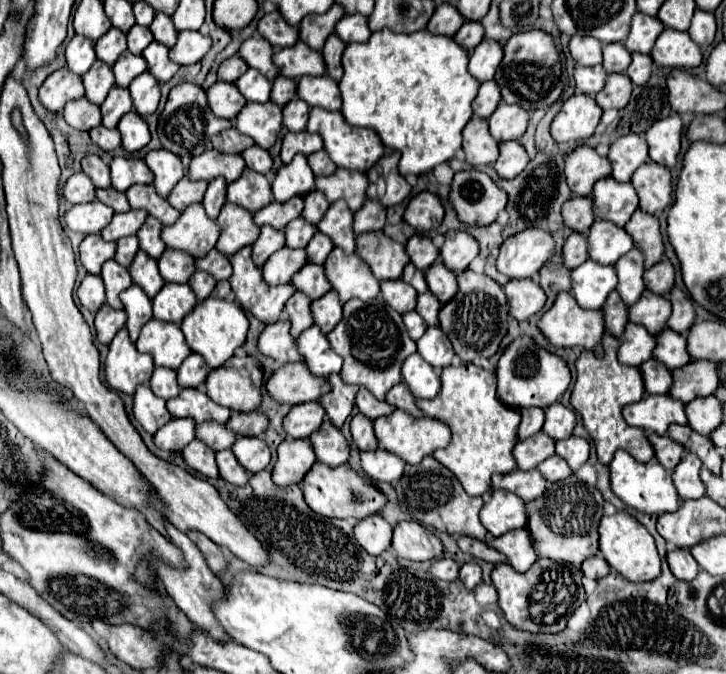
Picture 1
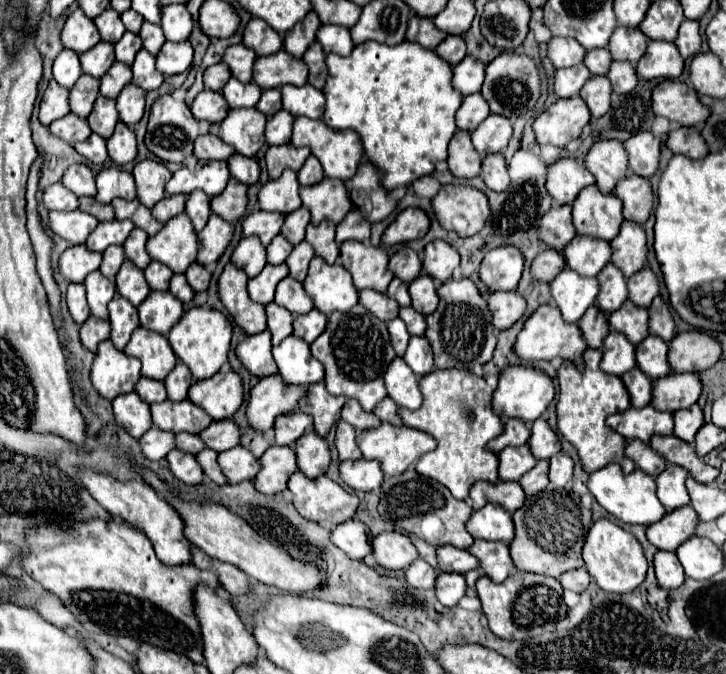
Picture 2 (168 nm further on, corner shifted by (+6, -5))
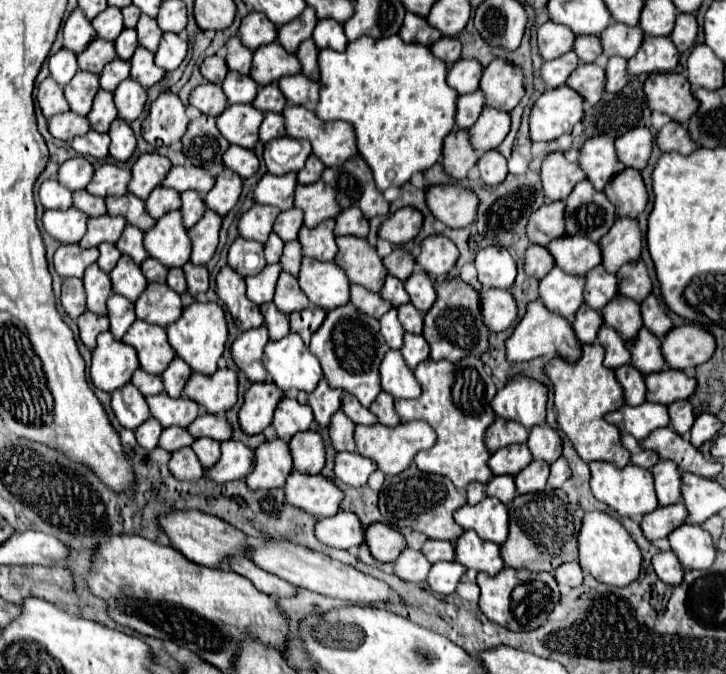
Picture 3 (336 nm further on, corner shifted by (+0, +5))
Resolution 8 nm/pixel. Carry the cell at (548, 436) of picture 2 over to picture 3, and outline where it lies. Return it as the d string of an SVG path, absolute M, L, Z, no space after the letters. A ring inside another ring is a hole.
M546 424L544 426L534 426L530 430L530 436L528 436L526 444L532 452L532 458L540 460L540 462L546 462L546 464L556 462L562 454L562 440L560 440L558 432L552 430Z

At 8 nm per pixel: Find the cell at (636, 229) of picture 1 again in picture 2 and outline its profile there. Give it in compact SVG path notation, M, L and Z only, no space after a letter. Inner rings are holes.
M624 220L620 234L612 240L612 248L612 264L616 264L626 278L636 274L648 262L646 232L640 224Z

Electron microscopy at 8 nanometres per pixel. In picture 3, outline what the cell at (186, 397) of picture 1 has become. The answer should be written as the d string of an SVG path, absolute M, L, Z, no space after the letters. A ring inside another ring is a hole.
M156 394L156 396L148 396L146 402L150 406L150 414L162 424L162 428L168 426L186 428L200 414L200 406L186 396L170 398L166 394Z

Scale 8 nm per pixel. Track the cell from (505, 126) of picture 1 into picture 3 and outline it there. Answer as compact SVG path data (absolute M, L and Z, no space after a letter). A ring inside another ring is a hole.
M486 106L476 124L468 130L470 144L478 152L494 150L506 138L508 130L510 130L510 116L502 110Z

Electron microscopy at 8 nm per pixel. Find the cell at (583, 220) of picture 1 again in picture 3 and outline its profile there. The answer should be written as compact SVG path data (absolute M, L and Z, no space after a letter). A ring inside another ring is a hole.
M546 202L526 224L526 236L532 244L548 246L558 236L564 236L564 202Z

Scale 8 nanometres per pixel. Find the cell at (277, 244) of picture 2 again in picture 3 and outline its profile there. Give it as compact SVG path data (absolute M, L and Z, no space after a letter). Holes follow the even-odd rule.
M272 232L268 242L264 244L264 256L266 256L266 264L276 264L282 256L282 248L284 248L284 242Z

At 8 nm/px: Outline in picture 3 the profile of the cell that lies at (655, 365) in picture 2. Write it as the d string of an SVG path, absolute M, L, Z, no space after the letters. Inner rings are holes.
M640 328L636 340L628 344L628 350L632 354L630 364L640 370L644 376L658 372L664 368L664 358L660 352L660 340L654 338L646 328Z

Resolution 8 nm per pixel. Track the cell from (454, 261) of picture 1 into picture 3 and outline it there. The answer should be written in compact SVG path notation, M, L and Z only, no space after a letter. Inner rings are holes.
M428 236L422 246L420 254L416 256L418 266L428 276L446 276L454 268L458 260L458 248L444 236Z

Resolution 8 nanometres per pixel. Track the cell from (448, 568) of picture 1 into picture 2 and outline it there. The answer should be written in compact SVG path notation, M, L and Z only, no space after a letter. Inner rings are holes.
M424 560L412 562L412 564L408 566L408 570L406 570L406 580L408 580L408 584L412 584L414 588L422 588L422 590L434 588L436 576L438 576L436 570L434 570L428 562L424 562Z

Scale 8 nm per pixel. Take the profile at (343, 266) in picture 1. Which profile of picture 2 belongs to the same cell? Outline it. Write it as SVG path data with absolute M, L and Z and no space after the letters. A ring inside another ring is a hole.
M320 256L310 262L304 288L312 296L314 306L326 316L334 310L348 312L360 300L360 294L346 268L342 264L324 264Z

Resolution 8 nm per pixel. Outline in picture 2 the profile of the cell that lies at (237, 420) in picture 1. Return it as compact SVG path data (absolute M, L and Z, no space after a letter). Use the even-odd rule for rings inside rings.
M218 420L212 422L204 432L200 432L200 438L206 442L208 448L224 452L240 444L240 428L234 420Z

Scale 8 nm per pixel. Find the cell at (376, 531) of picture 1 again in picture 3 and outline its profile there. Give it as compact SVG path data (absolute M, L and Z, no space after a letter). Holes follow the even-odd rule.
M338 512L330 518L322 518L314 526L316 538L332 548L356 548L364 542L362 524L356 514L352 512Z

